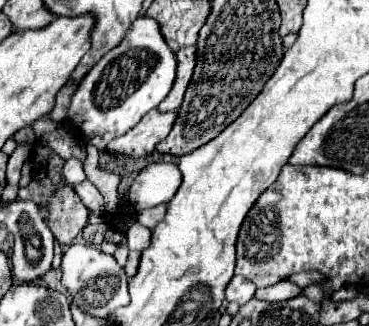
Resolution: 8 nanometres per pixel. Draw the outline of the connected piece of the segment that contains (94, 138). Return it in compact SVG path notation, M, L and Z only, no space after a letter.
M138 17L124 41L108 51L82 79L70 99L64 123L74 125L82 141L104 151L114 137L130 131L150 109L158 107L172 89L174 77L176 57L166 47L166 41L162 41L158 23L150 17Z

